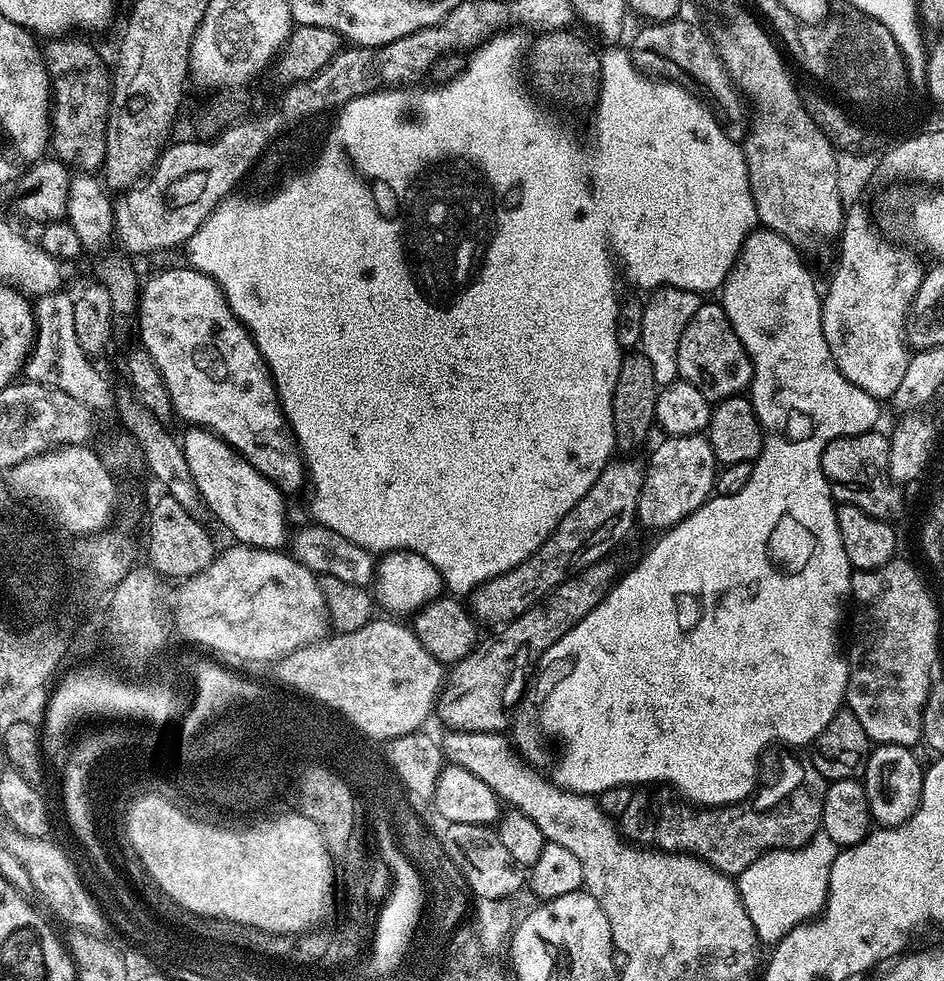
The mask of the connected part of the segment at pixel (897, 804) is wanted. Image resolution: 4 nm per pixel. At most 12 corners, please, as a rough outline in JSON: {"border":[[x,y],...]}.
{"border":[[875,745],[862,766],[873,821],[903,823],[923,767],[911,747]]}

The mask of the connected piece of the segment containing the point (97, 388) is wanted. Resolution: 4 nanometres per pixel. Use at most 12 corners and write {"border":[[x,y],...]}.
{"border":[[73,293],[35,301],[22,372],[104,412],[114,392],[76,340]]}

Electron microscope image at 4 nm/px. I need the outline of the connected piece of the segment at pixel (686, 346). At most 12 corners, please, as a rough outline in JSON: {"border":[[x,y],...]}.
{"border":[[701,303],[679,379],[712,398],[751,385],[752,361],[719,303]]}

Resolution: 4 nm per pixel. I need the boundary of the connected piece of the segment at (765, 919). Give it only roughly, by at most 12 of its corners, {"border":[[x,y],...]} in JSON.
{"border":[[761,851],[738,873],[757,936],[775,945],[828,897],[828,864]]}

